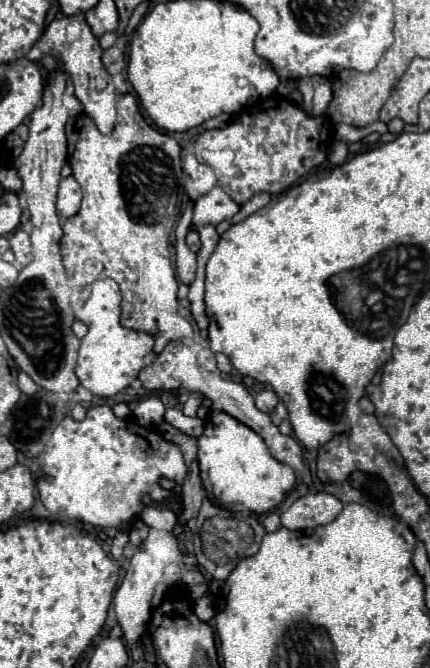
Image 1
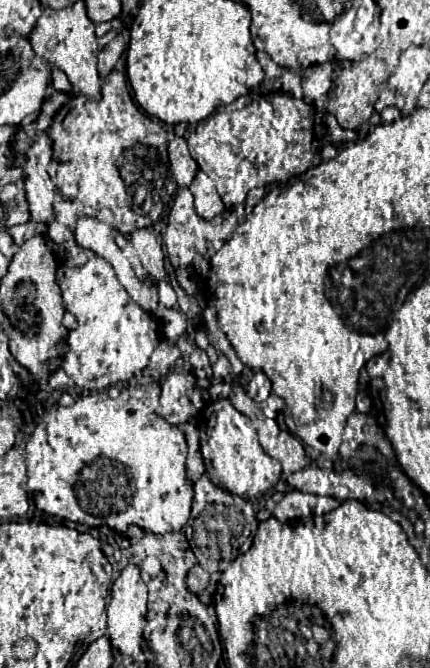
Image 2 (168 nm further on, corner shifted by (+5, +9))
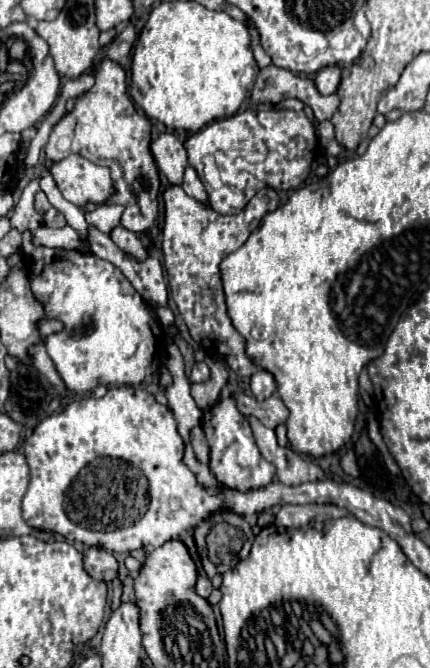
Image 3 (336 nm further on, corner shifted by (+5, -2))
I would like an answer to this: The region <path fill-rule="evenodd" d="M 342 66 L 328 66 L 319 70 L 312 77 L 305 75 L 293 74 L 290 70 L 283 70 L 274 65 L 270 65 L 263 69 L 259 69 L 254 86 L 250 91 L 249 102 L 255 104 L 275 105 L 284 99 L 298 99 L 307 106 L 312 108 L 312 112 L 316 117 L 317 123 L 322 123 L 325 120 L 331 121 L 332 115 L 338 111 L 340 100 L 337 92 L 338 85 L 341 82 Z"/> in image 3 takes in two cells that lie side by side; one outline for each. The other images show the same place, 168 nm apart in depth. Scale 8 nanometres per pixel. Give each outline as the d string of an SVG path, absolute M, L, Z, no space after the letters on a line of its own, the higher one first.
M270 65L263 69L259 69L254 86L250 91L249 102L255 104L268 104L275 105L284 99L298 99L307 106L312 108L312 112L316 117L317 123L322 123L325 120L331 121L332 115L338 111L340 100L336 93L324 97L319 94L312 77L305 75L293 74L290 70L283 70L274 65Z
M328 66L319 70L315 76L312 76L313 82L319 94L327 97L328 95L337 92L336 89L341 82L342 72L342 66Z

